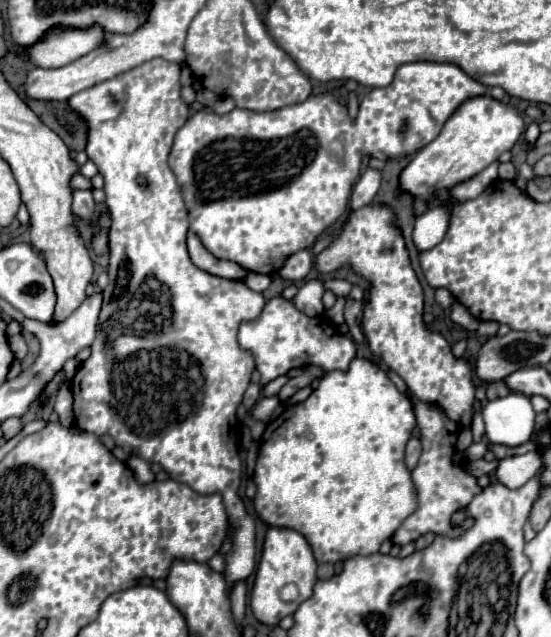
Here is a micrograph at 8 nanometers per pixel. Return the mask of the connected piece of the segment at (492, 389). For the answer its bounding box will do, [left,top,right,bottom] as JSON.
[486,381,508,401]

